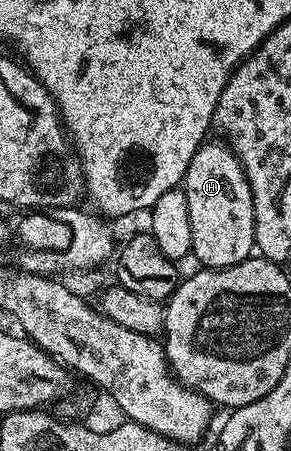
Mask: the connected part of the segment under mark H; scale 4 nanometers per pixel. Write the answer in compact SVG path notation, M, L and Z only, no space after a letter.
M207 140L192 156L184 179L184 189L188 196L188 220L192 220L192 254L198 257L203 267L219 270L232 264L240 264L255 253L254 245L254 205L252 192L246 179L244 168L234 151L225 141Z

